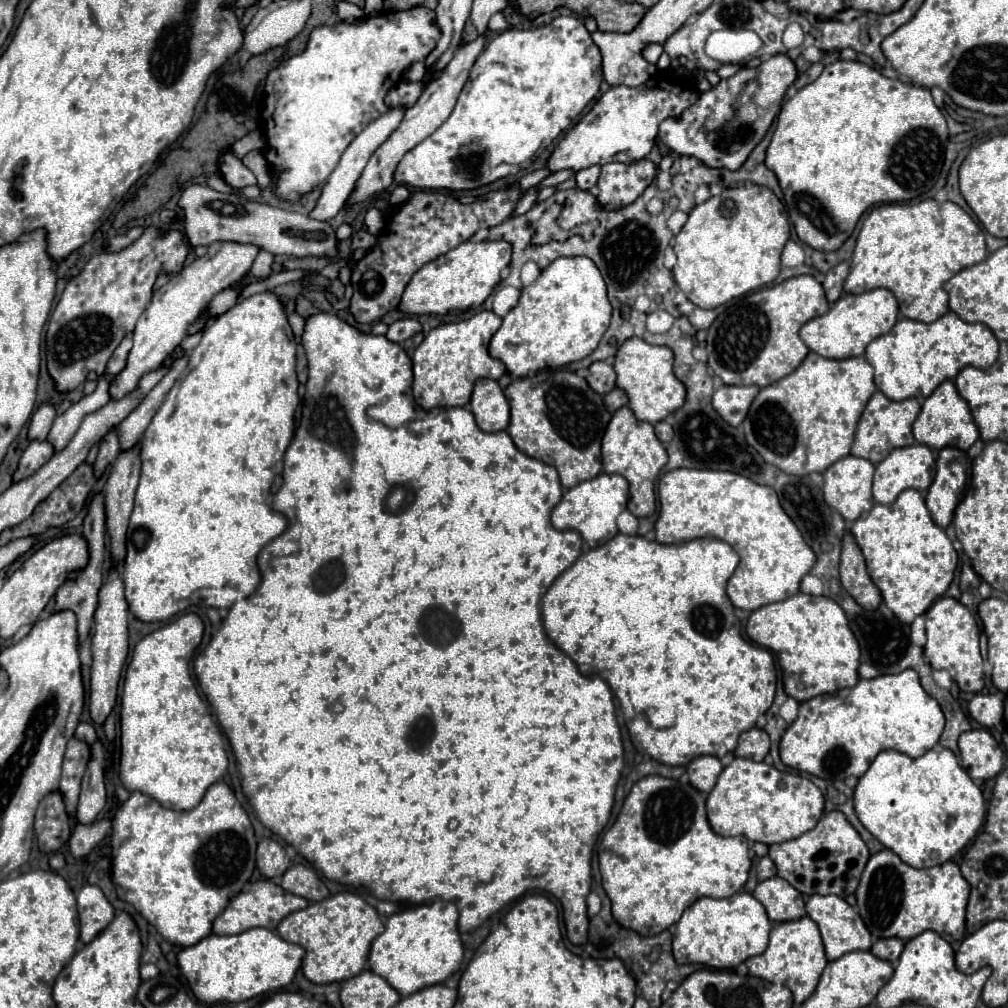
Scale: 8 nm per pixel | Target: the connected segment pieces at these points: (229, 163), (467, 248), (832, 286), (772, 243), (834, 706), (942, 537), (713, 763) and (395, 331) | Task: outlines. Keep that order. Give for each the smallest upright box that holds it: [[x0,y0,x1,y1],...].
[[220,153,256,189],[400,241,512,315],[822,261,850,305],[672,185,790,309],[780,669,946,781],[850,489,958,625],[688,755,722,793],[386,317,422,343]]

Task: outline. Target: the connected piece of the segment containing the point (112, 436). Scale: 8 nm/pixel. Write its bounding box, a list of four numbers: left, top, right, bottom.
[94,431,120,477]

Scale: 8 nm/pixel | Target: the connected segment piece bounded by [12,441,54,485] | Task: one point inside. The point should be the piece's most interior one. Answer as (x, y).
(37, 453)

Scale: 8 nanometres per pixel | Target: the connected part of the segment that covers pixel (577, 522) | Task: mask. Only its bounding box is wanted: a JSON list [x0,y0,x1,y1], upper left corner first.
[552,473,628,547]

